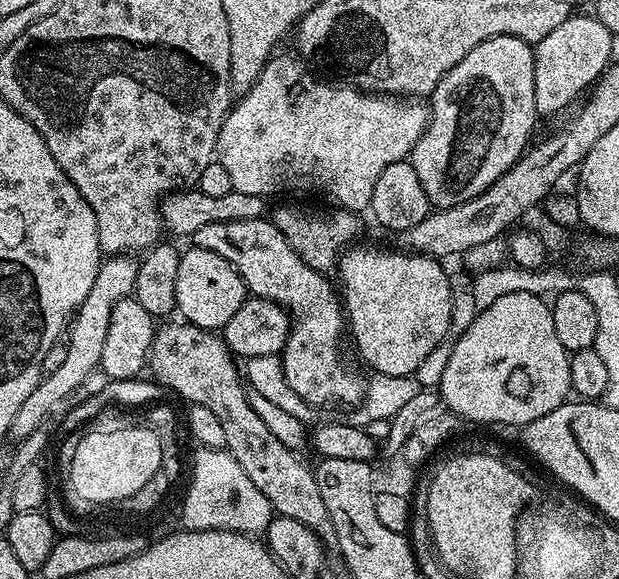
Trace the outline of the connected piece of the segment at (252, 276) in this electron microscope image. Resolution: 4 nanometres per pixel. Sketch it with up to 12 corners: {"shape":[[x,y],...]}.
{"shape":[[272,220],[207,223],[252,296],[289,310],[280,354],[311,407],[356,407],[367,384],[341,350],[334,282]]}

